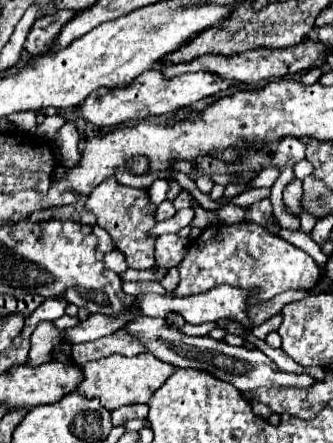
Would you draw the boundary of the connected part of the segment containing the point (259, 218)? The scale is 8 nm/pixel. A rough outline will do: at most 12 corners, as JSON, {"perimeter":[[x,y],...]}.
{"perimeter":[[270,198],[246,208],[246,222],[264,226],[270,234],[280,232]]}

